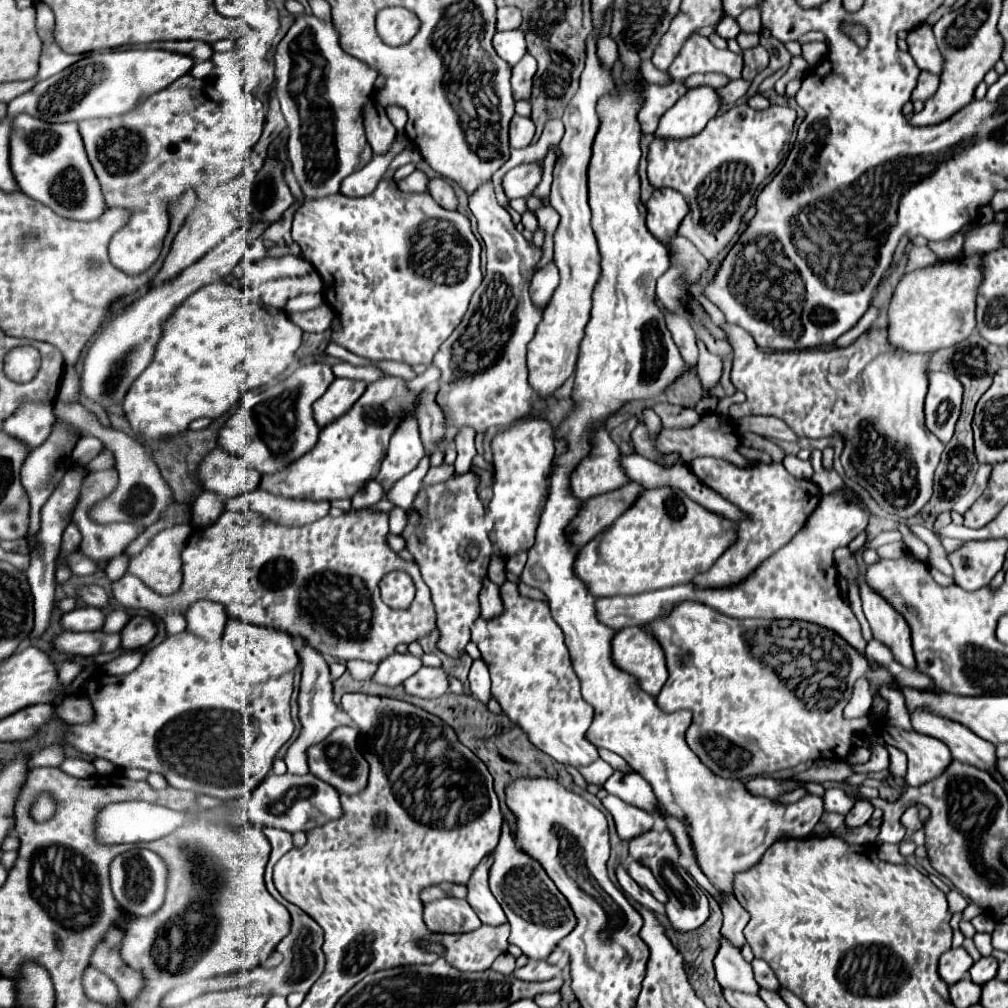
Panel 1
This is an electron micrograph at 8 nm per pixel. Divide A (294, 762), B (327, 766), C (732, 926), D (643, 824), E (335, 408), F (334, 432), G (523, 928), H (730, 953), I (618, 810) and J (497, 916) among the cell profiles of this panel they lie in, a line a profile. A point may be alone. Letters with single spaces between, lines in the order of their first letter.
A
B
C
D I
E
F
G
H
J

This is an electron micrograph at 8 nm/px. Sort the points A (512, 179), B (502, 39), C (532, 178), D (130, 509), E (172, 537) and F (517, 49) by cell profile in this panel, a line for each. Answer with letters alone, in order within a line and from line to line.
A C
B F
D
E

